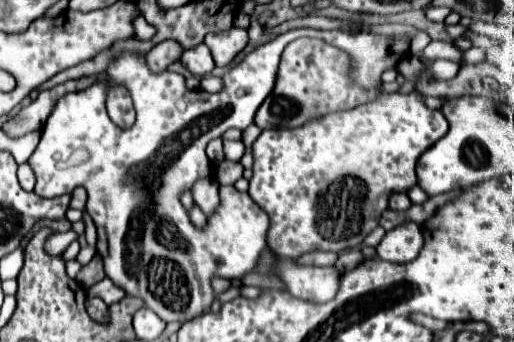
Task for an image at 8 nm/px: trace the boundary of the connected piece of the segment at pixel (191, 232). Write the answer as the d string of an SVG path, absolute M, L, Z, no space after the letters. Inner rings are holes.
M312 27L290 29L288 33L282 33L276 39L260 45L240 65L232 67L224 75L224 91L214 95L206 91L188 91L182 75L170 73L170 71L156 75L146 67L146 61L142 57L136 57L134 53L124 53L120 59L116 59L110 65L108 75L112 83L122 83L130 89L130 95L134 99L134 109L136 109L136 123L130 129L120 129L110 121L104 105L106 87L102 83L92 85L78 93L68 93L60 97L44 123L40 143L30 157L30 165L36 173L34 193L42 197L56 197L56 195L72 193L76 185L82 185L88 193L86 211L90 213L94 223L100 223L96 251L104 261L106 277L110 277L114 285L124 289L126 295L140 297L144 305L152 309L164 323L178 321L184 325L200 317L202 313L206 313L212 301L216 299L210 281L214 277L242 279L246 273L256 271L262 253L268 249L266 233L270 225L269 217L264 213L264 209L260 209L250 199L248 193L240 193L232 185L220 185L220 191L218 191L220 205L208 217L204 227L192 225L186 209L180 203L180 193L182 193L182 187L190 187L196 179L210 177L212 163L206 157L206 145L212 139L220 137L230 127L246 129L254 121L258 107L274 89L280 55L284 47L298 37L318 37L346 51L350 57L354 85L368 91L376 89L380 85L382 73L386 69L396 67L398 61L404 59L410 49L408 45L404 45L404 41L392 41L390 37L376 35L376 33L350 35L340 29L334 29L334 31L322 31Z

